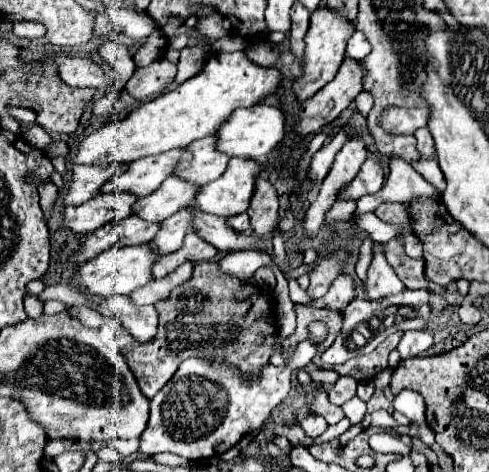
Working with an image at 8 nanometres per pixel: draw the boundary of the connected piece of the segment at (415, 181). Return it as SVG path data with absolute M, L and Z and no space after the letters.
M392 159L390 161L390 175L384 183L384 187L370 195L370 197L362 197L356 201L356 211L350 219L352 225L356 222L356 217L362 213L370 213L374 211L380 203L408 203L410 199L418 199L418 197L440 197L442 193L428 183L410 163L402 161L402 159Z

